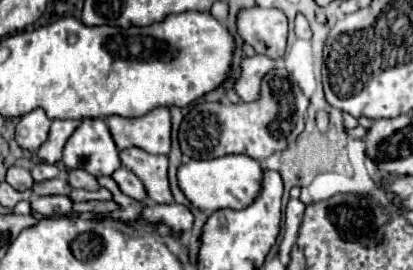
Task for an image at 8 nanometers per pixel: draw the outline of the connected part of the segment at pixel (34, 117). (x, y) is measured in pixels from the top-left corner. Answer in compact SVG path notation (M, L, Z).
M36 108L28 114L24 114L16 126L16 138L18 144L30 152L38 150L38 146L48 138L50 130L50 118L42 108Z

